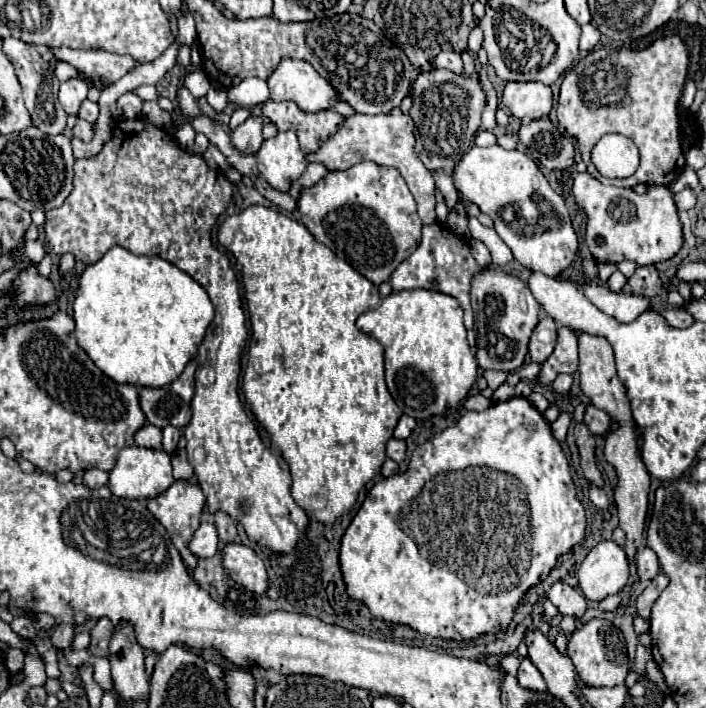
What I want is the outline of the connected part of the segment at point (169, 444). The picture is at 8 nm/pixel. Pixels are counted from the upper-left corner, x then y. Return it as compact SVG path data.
M174 426L162 428L162 448L166 452L174 452L176 450L176 444L180 440L180 434L182 434L180 428L174 428Z

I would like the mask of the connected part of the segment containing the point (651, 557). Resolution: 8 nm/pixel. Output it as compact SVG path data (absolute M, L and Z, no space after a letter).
M642 546L638 550L638 554L636 554L636 568L638 568L640 580L652 580L660 572L656 552L652 548L648 548L648 546Z

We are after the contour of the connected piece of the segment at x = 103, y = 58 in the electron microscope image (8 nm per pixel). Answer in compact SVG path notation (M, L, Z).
M60 48L52 50L58 60L70 62L76 66L82 74L94 76L102 82L116 82L120 80L128 70L138 66L138 62L130 56L120 56L120 54L110 54L102 50L70 50L70 48Z

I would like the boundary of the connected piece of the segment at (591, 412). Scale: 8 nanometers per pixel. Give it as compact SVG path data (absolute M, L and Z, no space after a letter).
M588 404L586 412L584 412L584 424L590 428L592 434L604 436L608 432L608 428L610 428L610 416L604 410Z

